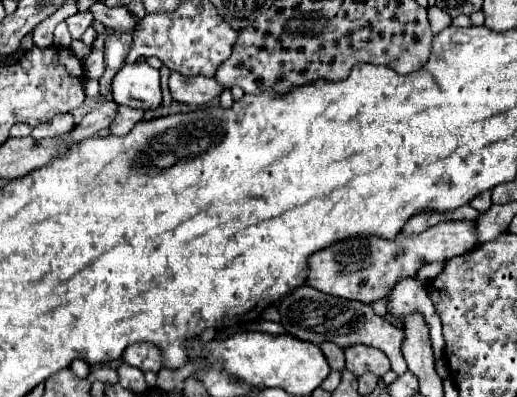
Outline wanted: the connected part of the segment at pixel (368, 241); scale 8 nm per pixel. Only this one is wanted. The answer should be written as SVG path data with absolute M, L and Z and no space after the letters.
M440 221L438 225L426 229L420 235L410 237L398 235L392 241L374 235L352 237L332 247L326 247L310 257L310 275L306 279L306 285L334 297L362 301L370 305L386 297L396 279L414 277L424 263L446 261L450 257L468 253L476 245L478 245L476 221Z

